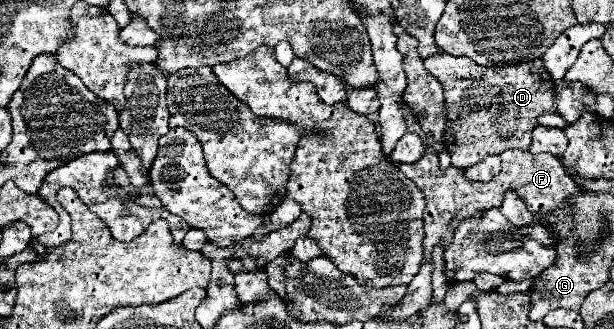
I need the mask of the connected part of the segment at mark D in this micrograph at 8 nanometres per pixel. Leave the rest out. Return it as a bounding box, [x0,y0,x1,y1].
[424,53,554,169]

